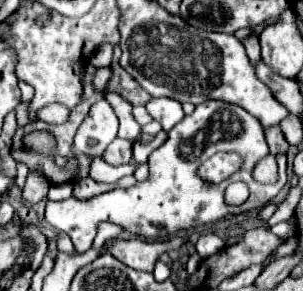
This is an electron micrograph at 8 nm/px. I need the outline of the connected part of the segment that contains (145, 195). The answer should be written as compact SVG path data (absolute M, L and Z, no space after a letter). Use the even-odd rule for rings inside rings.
M206 100L196 106L196 110L190 116L184 116L170 132L168 140L156 148L148 158L148 180L146 184L136 184L132 188L116 188L104 194L98 194L88 200L78 198L66 198L60 202L48 202L46 204L46 220L66 232L76 252L86 252L92 248L92 240L98 232L100 222L110 222L120 225L124 230L134 236L144 238L162 238L168 234L174 234L178 230L194 228L198 224L210 224L226 214L244 214L256 208L266 206L272 202L272 198L280 192L280 188L286 184L286 156L276 154L278 162L278 180L274 184L260 184L252 178L254 166L270 154L268 144L264 140L264 128L262 124L248 114L244 108L236 104L228 104L222 100ZM216 152L240 152L246 158L244 170L236 172L228 180L220 184L212 184L210 190L202 190L202 178L198 176L198 166L202 160L210 158ZM232 182L246 182L250 188L250 198L240 206L228 206L224 202L224 190Z

